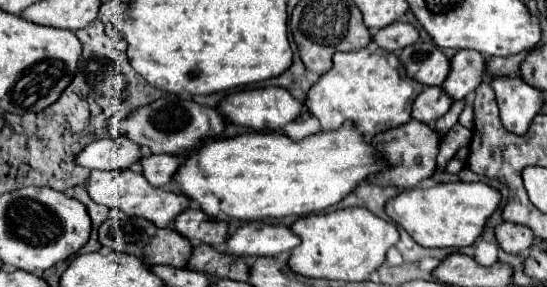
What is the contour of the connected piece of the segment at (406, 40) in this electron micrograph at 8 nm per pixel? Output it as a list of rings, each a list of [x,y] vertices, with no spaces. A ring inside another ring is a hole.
[[[394,22],[390,26],[384,26],[380,28],[372,40],[388,50],[388,52],[396,52],[396,50],[402,50],[404,46],[410,46],[412,42],[418,40],[418,30],[412,26],[412,24],[406,24],[406,22]]]

